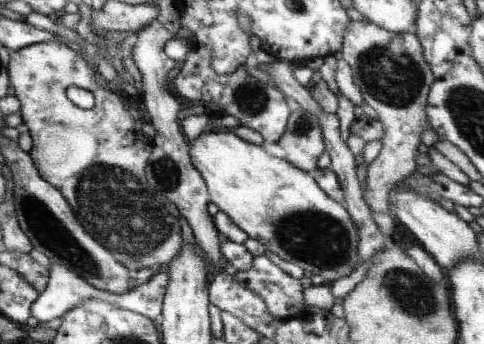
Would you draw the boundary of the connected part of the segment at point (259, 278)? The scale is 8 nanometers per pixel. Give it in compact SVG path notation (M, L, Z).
M265 254L255 256L251 269L238 271L234 278L258 293L276 318L295 318L304 307L303 285L281 270Z

